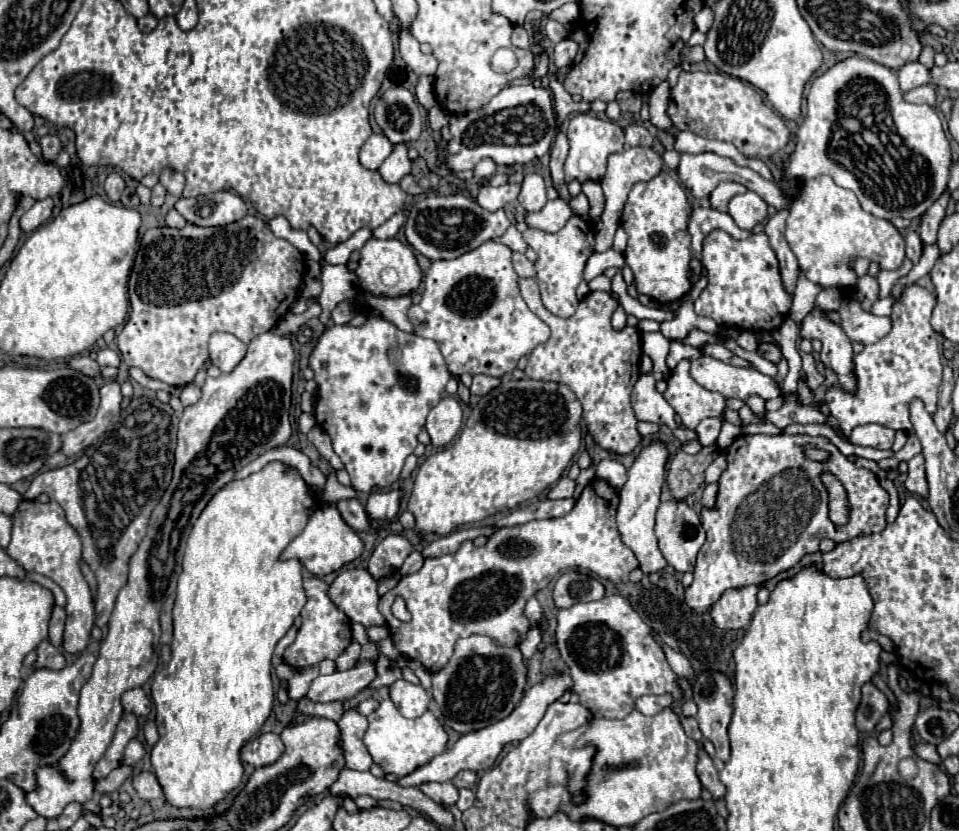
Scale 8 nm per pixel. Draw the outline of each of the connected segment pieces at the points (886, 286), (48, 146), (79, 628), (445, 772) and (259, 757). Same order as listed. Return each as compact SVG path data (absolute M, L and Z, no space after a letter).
M906 260L904 266L902 266L900 270L896 270L896 272L886 272L886 270L882 270L880 276L878 276L878 282L880 282L880 298L888 296L890 290L892 290L892 286L894 286L894 282L896 282L898 278L906 276L910 268L912 268L912 264L910 264L910 260Z
M48 134L48 136L42 136L40 138L40 146L42 146L42 152L44 152L44 158L54 162L58 152L62 150L62 144L60 144L60 138L54 136L54 134Z
M24 500L18 510L14 512L12 516L14 524L12 524L12 540L6 548L8 556L14 558L26 572L38 572L42 576L48 576L52 578L66 594L68 602L66 602L66 630L64 630L64 650L66 652L82 652L86 646L88 646L88 640L90 640L90 630L94 626L94 602L92 602L92 594L90 594L90 588L88 588L88 582L84 580L84 574L82 574L82 540L76 532L76 528L72 524L68 524L66 520L66 514L64 510L56 504L56 502L38 502L38 500Z
M558 672L556 674L550 674L544 682L532 686L524 694L524 698L518 702L518 706L514 708L514 712L508 718L498 720L498 722L494 722L494 724L490 724L486 728L480 728L480 730L474 730L474 732L464 734L452 748L448 748L440 756L432 758L428 764L416 768L412 774L398 778L398 784L402 784L402 786L420 786L424 782L448 782L460 770L474 770L474 772L488 770L494 764L494 760L498 758L498 754L504 748L504 744L514 742L514 740L520 742L522 738L526 738L536 728L536 724L540 722L540 718L544 716L546 706L552 704L554 700L558 700L564 694L564 690L570 690L570 688L572 688L572 680L570 680L568 674L558 674Z
M260 734L256 738L252 738L250 742L246 742L240 750L240 758L242 762L260 768L260 766L268 766L272 762L276 762L284 752L284 744L280 740L278 734Z

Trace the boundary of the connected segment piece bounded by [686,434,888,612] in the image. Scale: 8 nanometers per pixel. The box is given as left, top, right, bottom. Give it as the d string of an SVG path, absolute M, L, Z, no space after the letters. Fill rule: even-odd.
M744 434L738 436L726 450L728 468L722 472L718 480L718 498L712 508L702 508L702 526L706 528L706 544L698 552L694 582L686 588L686 604L696 612L706 612L728 588L742 588L748 584L762 584L774 578L778 572L788 570L800 562L804 554L812 554L818 550L820 540L830 538L834 542L846 542L858 536L868 536L882 532L886 528L886 508L888 508L888 492L878 484L878 478L866 470L854 466L840 450L824 436L766 436L766 434ZM812 444L824 452L828 452L828 460L818 464L804 454L804 446ZM820 470L830 470L844 484L850 500L850 522L846 526L836 526L828 518L828 492L820 482Z

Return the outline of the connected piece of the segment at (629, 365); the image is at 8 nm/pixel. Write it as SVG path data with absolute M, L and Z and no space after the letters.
M522 278L520 292L528 308L552 330L548 342L534 348L534 352L528 356L528 366L524 370L526 376L532 380L566 384L584 408L586 428L594 442L612 454L630 454L642 442L642 436L636 430L638 422L630 406L632 388L642 374L640 330L632 326L626 326L622 330L612 328L610 320L618 302L606 292L590 292L580 302L576 314L570 318L554 316L542 306L538 284L534 278Z

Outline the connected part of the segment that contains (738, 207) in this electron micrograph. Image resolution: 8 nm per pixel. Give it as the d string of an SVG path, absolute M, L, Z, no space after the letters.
M754 192L738 194L728 204L728 214L740 228L754 228L768 216L768 204Z

